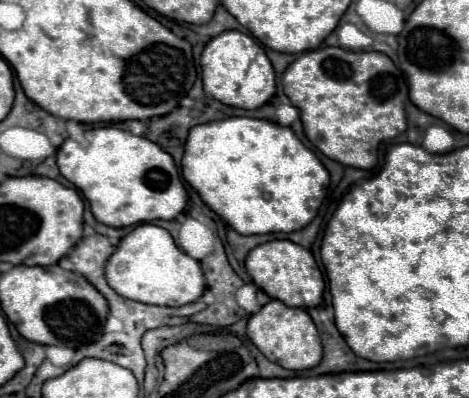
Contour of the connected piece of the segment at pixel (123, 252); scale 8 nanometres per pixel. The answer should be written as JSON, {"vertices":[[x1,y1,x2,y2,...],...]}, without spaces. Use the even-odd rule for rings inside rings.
{"vertices":[[137,225,121,239,105,267,107,283,121,295,133,301,161,307,181,307,197,301,205,291,205,279,199,261,177,249,169,231,159,225]]}

